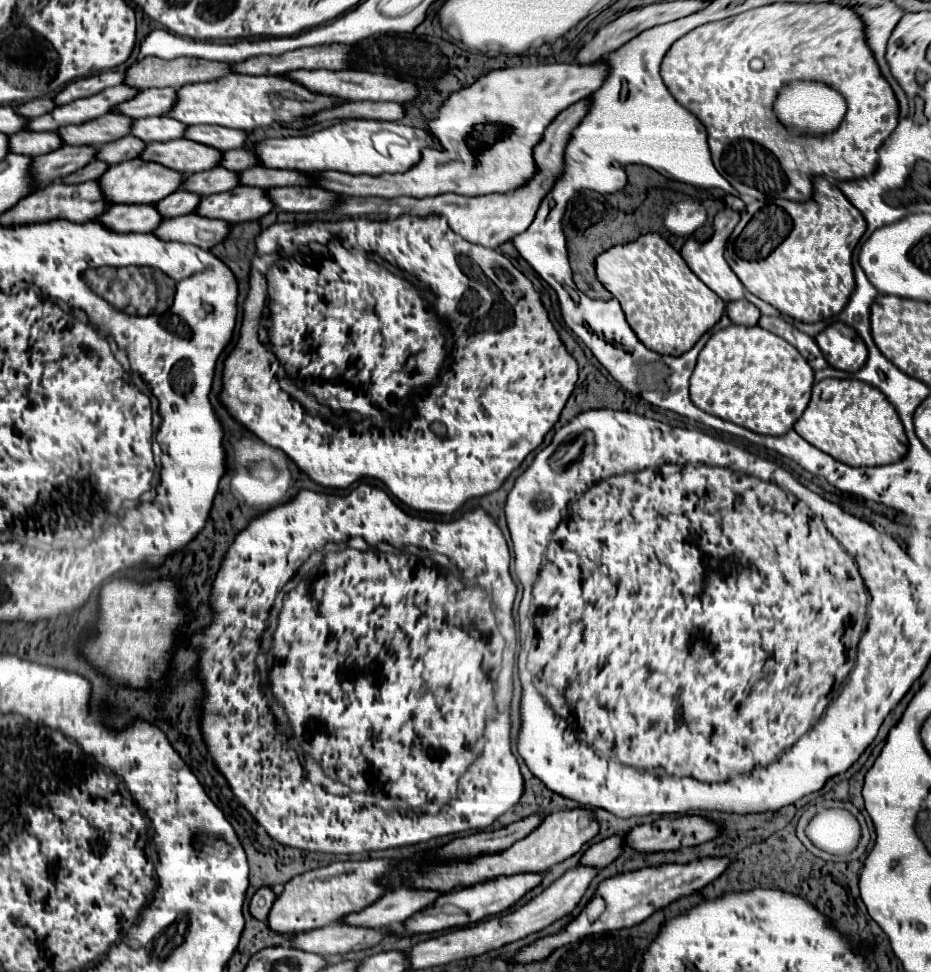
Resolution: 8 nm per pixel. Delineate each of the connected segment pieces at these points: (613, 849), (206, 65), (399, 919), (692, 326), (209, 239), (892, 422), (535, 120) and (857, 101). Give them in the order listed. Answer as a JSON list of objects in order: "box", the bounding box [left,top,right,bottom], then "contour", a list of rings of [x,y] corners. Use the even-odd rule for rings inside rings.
[{"box":[580,836,624,868],"contour":[[[612,836],[606,838],[594,846],[590,846],[582,858],[580,858],[580,866],[588,866],[588,868],[604,868],[610,862],[614,862],[624,850],[624,842],[622,836]]]},{"box":[124,58,230,90],"contour":[[[144,58],[126,70],[124,84],[136,90],[152,88],[146,84],[166,84],[166,88],[180,88],[190,82],[208,82],[230,74],[226,62],[198,60],[198,66],[192,66],[190,62],[190,58]]]},{"box":[340,890,440,928],"contour":[[[392,890],[386,892],[384,898],[378,898],[372,906],[366,906],[364,910],[356,914],[348,914],[348,918],[342,918],[340,924],[348,926],[362,926],[362,928],[392,928],[400,926],[406,918],[420,912],[424,906],[434,902],[440,894],[430,890]]]},{"box":[596,234,726,356],"contour":[[[644,234],[634,242],[602,252],[596,258],[596,274],[602,286],[620,302],[638,340],[658,354],[680,356],[688,352],[722,318],[726,308],[722,298],[686,266],[660,234]]]},{"box":[154,214,230,250],"contour":[[[188,214],[188,216],[176,216],[176,218],[160,222],[154,234],[158,238],[164,238],[166,242],[196,244],[198,248],[210,250],[212,246],[220,244],[228,236],[228,228],[230,226],[226,222]]]},{"box":[794,378,908,466],"contour":[[[824,378],[814,384],[812,398],[794,430],[818,450],[848,466],[882,466],[904,458],[908,438],[888,398],[860,380]]]},{"box":[310,62,608,198],"contour":[[[596,62],[590,66],[580,66],[580,64],[542,64],[542,66],[512,66],[512,68],[500,68],[500,70],[492,70],[484,76],[480,76],[474,84],[452,92],[442,106],[438,108],[438,118],[428,122],[428,132],[440,142],[440,150],[424,150],[422,160],[412,166],[412,170],[402,172],[402,174],[380,174],[380,176],[368,176],[368,174],[344,174],[344,172],[336,172],[336,170],[324,170],[324,172],[310,172],[316,174],[316,178],[320,178],[320,182],[316,186],[336,192],[336,194],[348,194],[348,196],[380,196],[380,198],[396,198],[398,196],[412,196],[412,198],[426,198],[426,196],[438,196],[438,194],[446,194],[446,192],[454,192],[454,194],[464,194],[464,196],[480,196],[480,194],[504,194],[504,192],[512,192],[522,188],[524,184],[528,184],[528,180],[532,180],[532,176],[536,174],[536,162],[534,162],[534,146],[542,140],[542,134],[548,126],[548,122],[552,122],[552,118],[556,118],[556,114],[560,114],[560,110],[566,110],[568,106],[576,104],[578,100],[584,100],[586,96],[590,96],[592,92],[596,92],[602,82],[608,76],[608,66],[604,62]]]},{"box":[662,2,898,200],"contour":[[[776,2],[776,4],[768,4],[768,6],[760,6],[748,12],[742,12],[738,16],[732,16],[728,20],[720,20],[720,22],[710,22],[704,26],[698,26],[696,30],[684,34],[680,40],[676,40],[670,50],[666,52],[664,60],[662,60],[662,80],[666,84],[666,88],[674,94],[674,98],[686,108],[690,110],[704,126],[708,132],[708,144],[710,144],[710,152],[712,152],[712,160],[716,170],[740,192],[740,194],[748,194],[756,200],[766,198],[766,200],[774,200],[774,198],[786,198],[786,200],[808,200],[810,192],[812,192],[812,184],[810,178],[820,174],[820,176],[830,176],[836,180],[854,180],[854,178],[864,178],[868,174],[872,174],[876,170],[878,164],[878,148],[884,144],[884,140],[892,134],[892,130],[898,124],[898,102],[894,98],[894,92],[890,88],[890,84],[884,80],[884,76],[878,70],[878,64],[866,44],[866,36],[864,36],[864,24],[860,22],[860,18],[854,14],[852,8],[846,6],[838,6],[838,4],[796,4],[796,2]],[[752,58],[760,58],[764,62],[762,70],[752,70],[750,68],[750,60]],[[792,80],[818,80],[818,82],[826,82],[830,86],[834,86],[836,90],[840,90],[848,102],[848,112],[846,118],[842,122],[842,126],[828,136],[818,136],[818,138],[800,138],[790,134],[772,114],[772,102],[778,94],[778,90],[782,86],[786,86]]]}]

